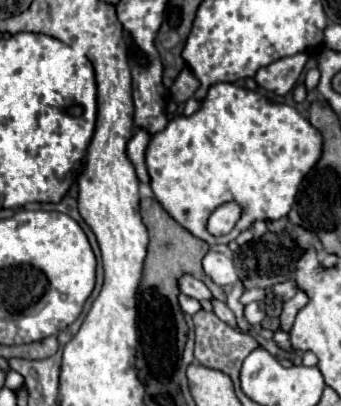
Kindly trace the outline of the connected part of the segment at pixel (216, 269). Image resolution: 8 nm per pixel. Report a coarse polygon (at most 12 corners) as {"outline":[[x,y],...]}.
{"outline":[[218,252],[202,260],[204,272],[218,284],[238,280],[234,262]]}

